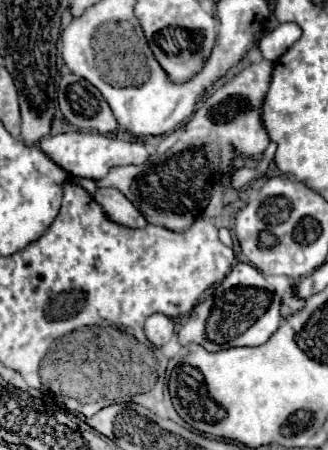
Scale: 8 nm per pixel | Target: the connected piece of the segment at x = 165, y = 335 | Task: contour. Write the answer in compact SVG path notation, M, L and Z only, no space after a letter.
M155 313L145 321L145 335L155 347L161 347L161 345L169 343L173 333L175 333L173 331L173 321L167 315Z

